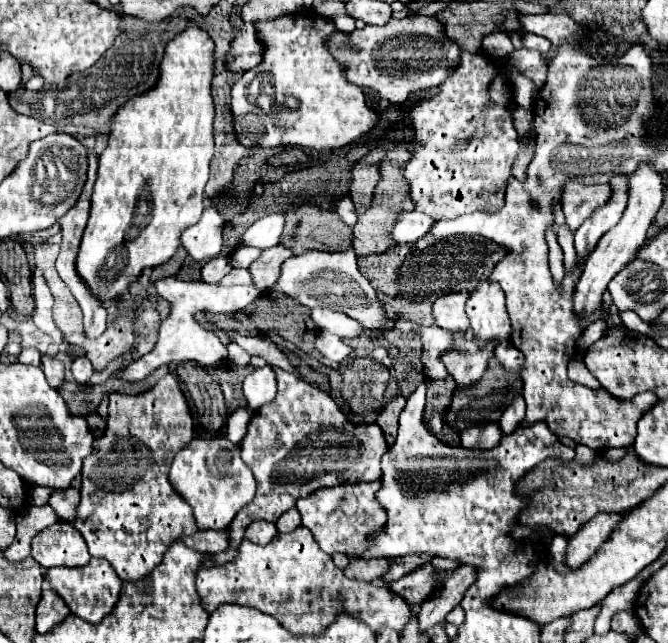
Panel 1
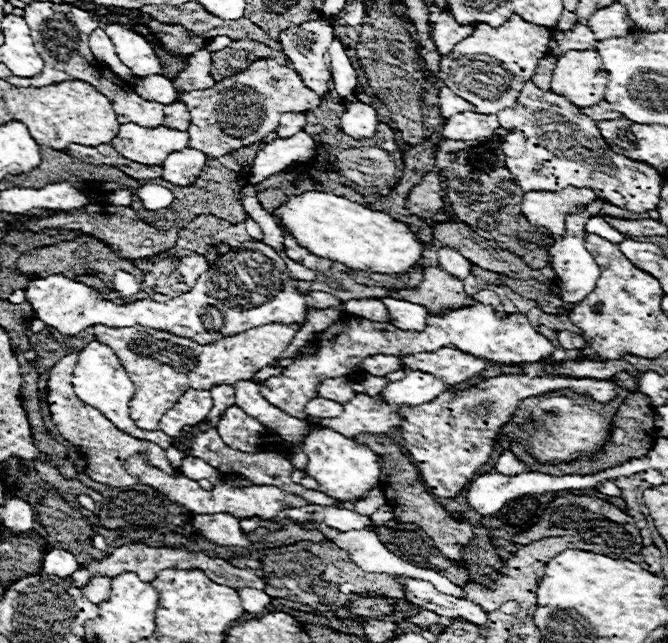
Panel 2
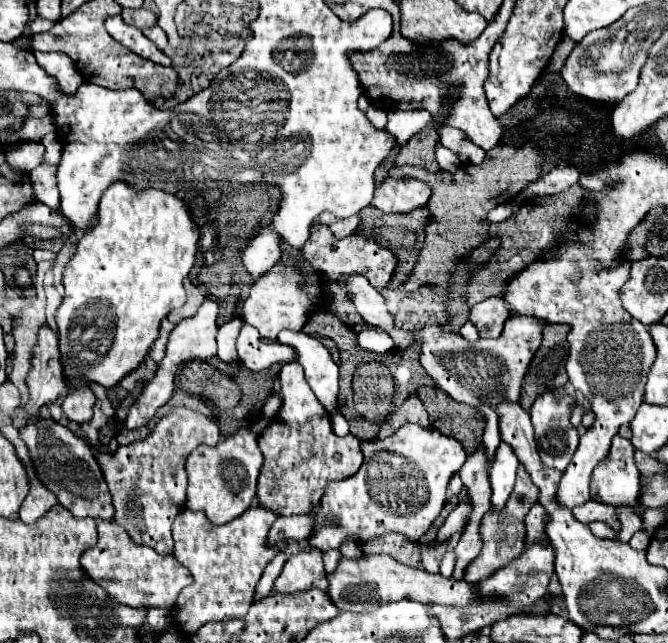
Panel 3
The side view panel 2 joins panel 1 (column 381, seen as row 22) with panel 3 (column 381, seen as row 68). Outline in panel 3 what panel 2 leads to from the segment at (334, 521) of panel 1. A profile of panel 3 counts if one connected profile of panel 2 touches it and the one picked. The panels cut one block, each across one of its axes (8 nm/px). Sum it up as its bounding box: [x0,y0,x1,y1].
[310,424,468,552]

